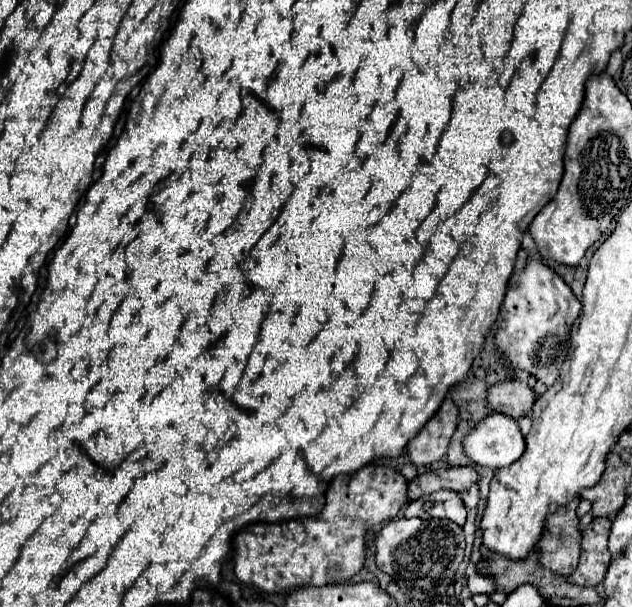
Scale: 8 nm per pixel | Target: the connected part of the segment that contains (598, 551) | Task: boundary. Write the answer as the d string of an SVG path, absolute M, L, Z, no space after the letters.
M601 517L601 519L593 519L589 527L583 531L579 565L575 573L567 577L569 583L595 587L603 581L611 561L611 553L607 549L609 529L611 529L611 521L607 517Z

